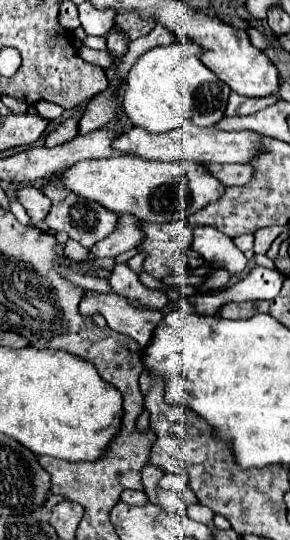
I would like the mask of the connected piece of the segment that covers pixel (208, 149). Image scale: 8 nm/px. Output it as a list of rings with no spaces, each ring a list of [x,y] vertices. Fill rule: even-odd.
[[[181,126],[179,130],[171,130],[171,132],[163,132],[163,134],[149,134],[143,128],[131,128],[131,130],[123,132],[123,136],[119,136],[113,144],[115,144],[113,148],[117,148],[117,150],[141,156],[145,160],[161,160],[161,162],[191,160],[191,162],[199,162],[199,164],[211,164],[211,162],[245,164],[245,162],[251,162],[261,152],[265,152],[261,136],[251,130],[219,132],[213,128],[203,130],[199,126]]]

